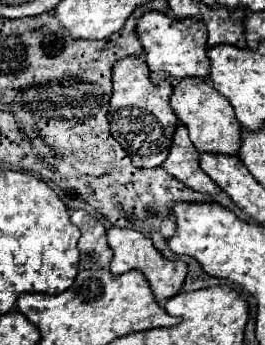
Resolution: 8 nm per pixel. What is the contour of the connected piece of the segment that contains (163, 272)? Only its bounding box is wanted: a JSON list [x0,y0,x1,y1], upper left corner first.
[107,227,187,303]

